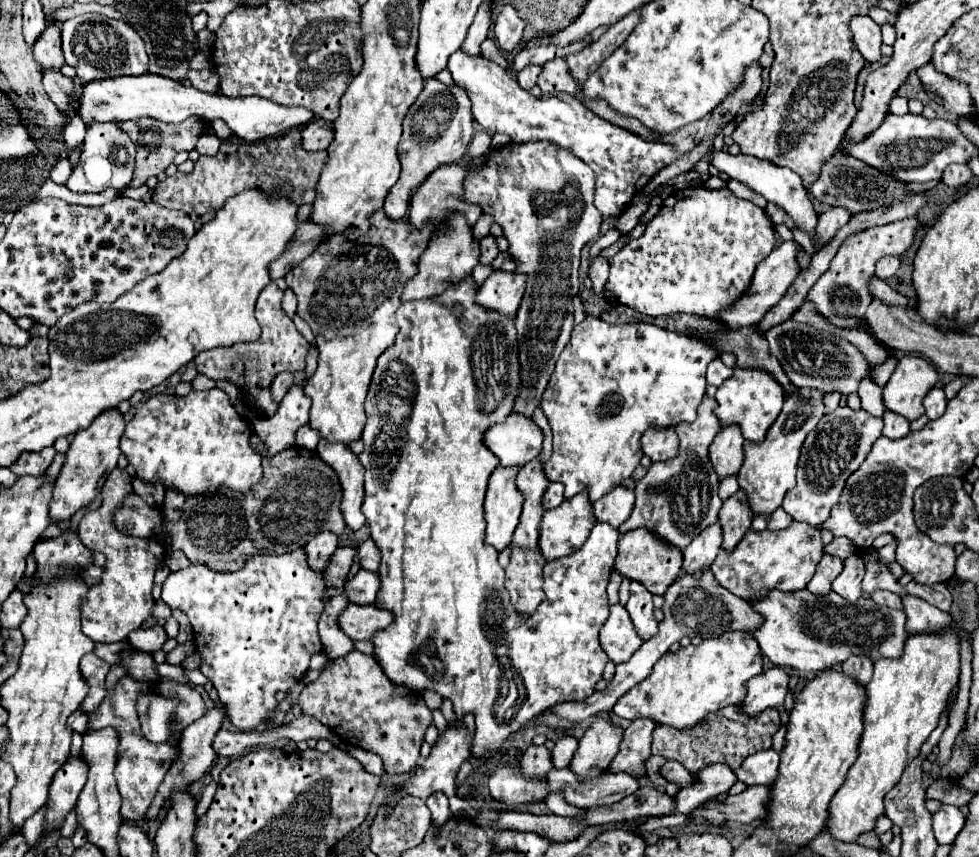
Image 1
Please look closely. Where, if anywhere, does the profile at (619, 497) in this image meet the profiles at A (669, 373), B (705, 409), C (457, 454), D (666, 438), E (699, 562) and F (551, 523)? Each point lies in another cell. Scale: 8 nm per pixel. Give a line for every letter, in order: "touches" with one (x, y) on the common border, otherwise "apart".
A: touches (606, 493)
B: touches (632, 507)
C: touches (609, 524)
D: apart
E: apart
F: touches (592, 514)

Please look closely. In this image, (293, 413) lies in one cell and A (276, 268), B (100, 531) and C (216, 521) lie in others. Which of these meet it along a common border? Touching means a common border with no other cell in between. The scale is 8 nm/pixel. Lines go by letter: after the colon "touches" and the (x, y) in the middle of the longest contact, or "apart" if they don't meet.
A: apart
B: apart
C: touches (267, 448)

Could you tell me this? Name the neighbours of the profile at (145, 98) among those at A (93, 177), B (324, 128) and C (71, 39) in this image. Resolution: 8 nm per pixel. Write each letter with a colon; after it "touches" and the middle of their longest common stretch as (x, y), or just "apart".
A: touches (103, 121)
B: touches (307, 122)
C: touches (116, 77)

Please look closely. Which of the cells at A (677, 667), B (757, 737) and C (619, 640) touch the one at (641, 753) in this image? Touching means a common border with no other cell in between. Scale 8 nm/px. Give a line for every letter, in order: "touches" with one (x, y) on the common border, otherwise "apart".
A: touches (645, 718)
B: touches (652, 739)
C: apart

